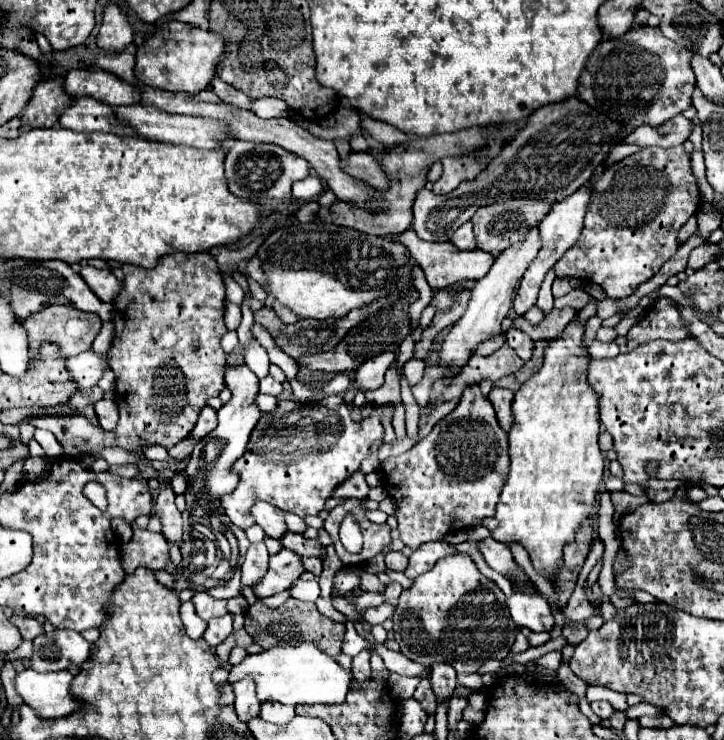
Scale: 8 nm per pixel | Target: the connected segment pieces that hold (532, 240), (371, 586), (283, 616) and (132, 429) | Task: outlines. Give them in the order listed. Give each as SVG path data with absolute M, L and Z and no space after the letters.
M529 227L529 231L525 233L525 239L507 247L493 263L491 271L479 279L471 291L471 299L469 299L469 305L467 305L467 311L465 315L451 327L449 335L445 337L445 341L441 343L443 349L441 349L441 365L453 369L453 375L449 375L447 379L453 379L455 375L461 373L463 365L467 363L467 359L473 355L473 347L491 339L491 337L497 337L501 333L501 321L507 317L509 309L511 309L511 301L515 297L515 289L517 289L517 283L521 281L523 273L527 271L529 263L537 257L537 253L541 251L543 243L541 243L541 235L539 235L539 229L537 227Z
M364 571L360 575L359 588L364 592L383 592L385 585L379 581L377 575Z
M287 599L281 607L277 609L269 609L267 605L263 605L261 601L257 601L255 605L251 605L245 613L245 631L253 637L255 643L259 643L263 649L267 647L275 647L275 645L293 645L295 639L301 641L313 641L321 651L329 653L331 657L341 653L341 641L345 635L345 625L341 623L333 623L327 621L315 607L315 603L305 603L305 601L297 601L297 599Z
M177 253L159 261L155 269L143 269L137 265L123 265L125 281L123 293L113 303L113 323L115 339L111 347L111 369L115 373L115 401L121 411L119 425L115 431L104 431L100 426L92 425L85 415L39 415L31 417L29 423L35 427L49 429L55 433L57 441L63 447L61 457L79 457L99 453L101 447L121 447L127 451L143 451L147 445L161 445L171 449L181 443L193 431L201 409L207 405L207 399L217 397L225 389L223 369L225 369L225 351L219 341L227 333L223 323L225 309L225 285L219 275L215 259L207 253Z

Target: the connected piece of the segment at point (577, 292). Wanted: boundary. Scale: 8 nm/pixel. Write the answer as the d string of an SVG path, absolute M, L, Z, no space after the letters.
M573 289L563 297L555 297L555 307L563 309L563 307L573 307L575 311L581 311L589 301L589 293L583 289Z

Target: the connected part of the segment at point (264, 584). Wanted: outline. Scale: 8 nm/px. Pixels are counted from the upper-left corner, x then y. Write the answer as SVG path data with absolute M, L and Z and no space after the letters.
M281 549L277 555L271 557L269 561L269 571L265 575L265 579L253 587L257 597L271 597L277 595L285 589L289 589L289 585L299 579L299 575L305 573L303 561L297 553L289 551L289 549Z

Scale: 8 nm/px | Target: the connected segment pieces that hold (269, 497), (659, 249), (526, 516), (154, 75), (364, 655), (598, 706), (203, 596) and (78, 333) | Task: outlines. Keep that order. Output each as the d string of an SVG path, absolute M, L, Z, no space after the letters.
M329 395L315 403L295 403L279 399L275 411L261 415L259 423L255 425L249 437L243 457L233 463L231 471L239 475L239 483L233 493L221 497L221 507L231 519L231 523L239 529L249 529L255 525L249 511L257 501L271 501L271 505L281 507L283 511L291 511L299 517L319 515L335 487L339 487L349 475L353 475L359 469L359 463L369 455L369 449L377 439L383 439L381 407L375 407L371 417L353 421L343 397L339 395Z
M645 147L643 151L613 163L601 175L591 177L593 195L585 215L585 227L579 235L579 241L555 263L557 277L575 277L581 281L597 283L603 291L613 297L629 297L635 289L649 281L661 265L675 255L675 235L687 223L687 219L697 211L699 205L699 187L695 175L689 167L689 155L679 147Z
M573 319L567 325L567 329L557 339L549 341L549 345L545 347L543 367L533 377L529 377L515 393L515 401L513 401L515 423L509 431L511 469L495 517L483 521L483 527L487 527L497 541L521 543L527 549L535 569L551 581L563 565L563 547L573 541L581 521L595 515L597 491L599 491L599 483L603 481L603 467L605 467L605 459L597 445L597 435L601 425L599 395L593 391L593 387L587 381L589 353L581 349L583 333L585 333L585 325Z
M171 21L169 23L169 35L147 39L137 49L137 65L135 65L135 77L139 83L173 91L173 93L187 93L195 95L203 89L207 89L211 77L215 75L215 65L219 63L219 57L223 55L223 39L215 37L211 31L203 31L199 27Z
M363 649L357 657L353 657L353 677L357 683L363 683L371 677L369 657L371 657L371 649Z
M595 701L595 703L591 703L591 709L601 719L609 719L615 713L615 709L611 707L611 703L607 703L607 701Z
M195 593L193 597L197 615L205 621L213 619L213 617L221 617L227 613L227 601L225 599L213 599L209 593Z
M51 305L51 307L45 307L45 309L33 313L29 319L25 319L23 327L29 333L29 357L31 359L35 359L39 355L39 347L41 347L43 339L55 341L61 347L61 353L65 357L71 357L71 355L79 355L79 353L91 349L93 339L101 331L101 319L99 319L99 315L79 313L77 309L71 309L67 305Z

